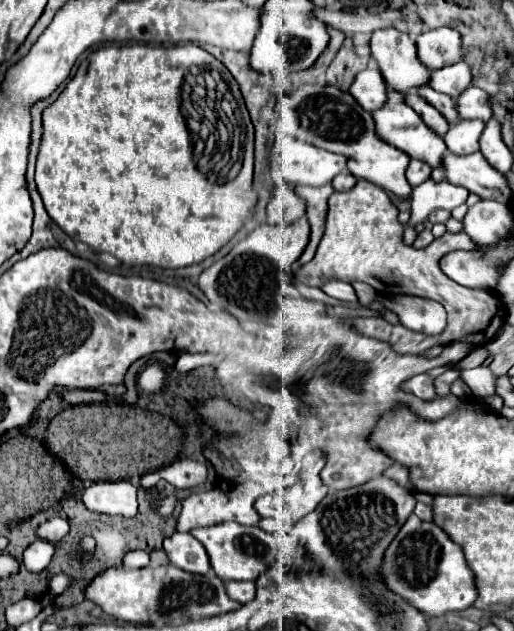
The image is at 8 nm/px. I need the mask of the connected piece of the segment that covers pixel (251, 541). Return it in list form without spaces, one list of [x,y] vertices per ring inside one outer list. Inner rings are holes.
[[[218,523],[212,527],[196,527],[190,533],[204,545],[204,549],[208,551],[212,569],[224,581],[254,581],[258,573],[262,573],[276,561],[286,563],[294,569],[310,569],[310,563],[302,553],[302,545],[298,545],[294,537],[280,537],[280,535],[266,533],[258,527],[246,527],[238,523]]]

